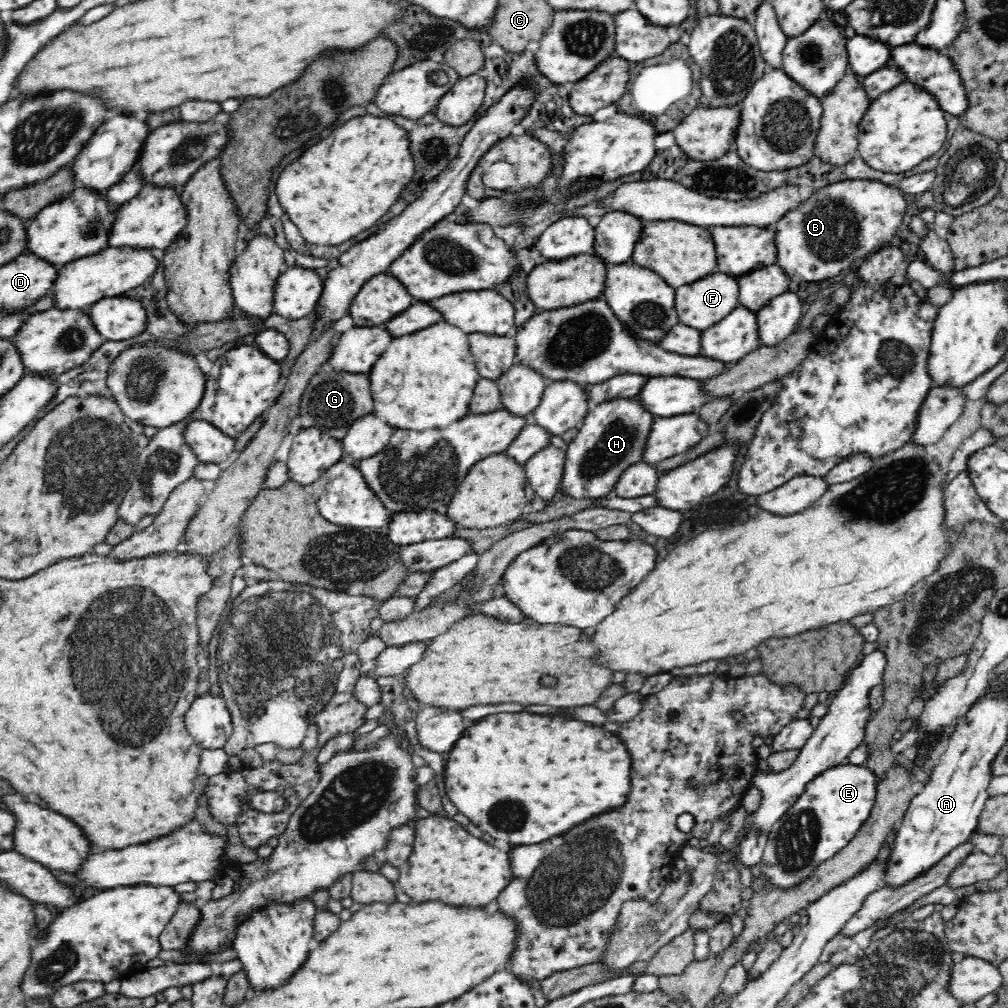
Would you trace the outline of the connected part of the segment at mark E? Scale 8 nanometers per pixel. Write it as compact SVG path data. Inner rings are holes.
M848 763L828 768L809 780L787 814L770 828L760 862L762 876L785 892L807 881L818 866L840 853L870 818L878 783L871 767Z

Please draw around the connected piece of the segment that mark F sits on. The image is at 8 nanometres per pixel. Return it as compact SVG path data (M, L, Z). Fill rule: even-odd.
M723 271L710 274L700 281L676 289L676 310L680 317L680 323L698 330L706 330L726 318L738 305L739 282L736 276L725 274Z

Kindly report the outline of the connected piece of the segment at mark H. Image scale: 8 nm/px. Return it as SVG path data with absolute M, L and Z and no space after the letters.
M636 397L604 399L593 406L565 452L561 494L574 498L596 498L614 493L622 474L644 459L655 418L642 399Z

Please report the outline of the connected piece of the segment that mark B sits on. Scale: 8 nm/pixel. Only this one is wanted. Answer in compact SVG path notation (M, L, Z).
M845 179L843 182L821 187L808 200L796 206L796 210L786 212L776 223L776 263L783 266L794 283L816 283L836 277L843 270L852 270L864 256L880 250L882 245L894 238L906 216L907 195L898 186L886 185L876 180Z

